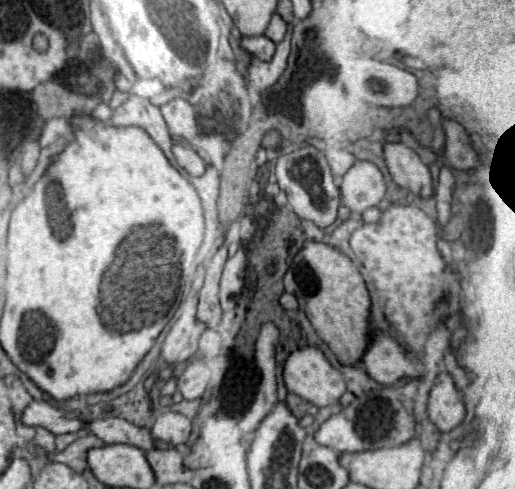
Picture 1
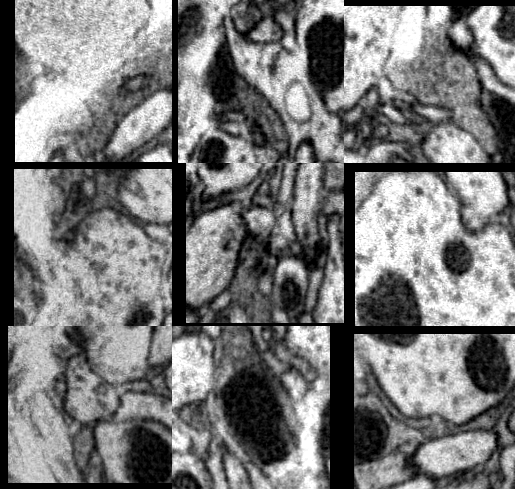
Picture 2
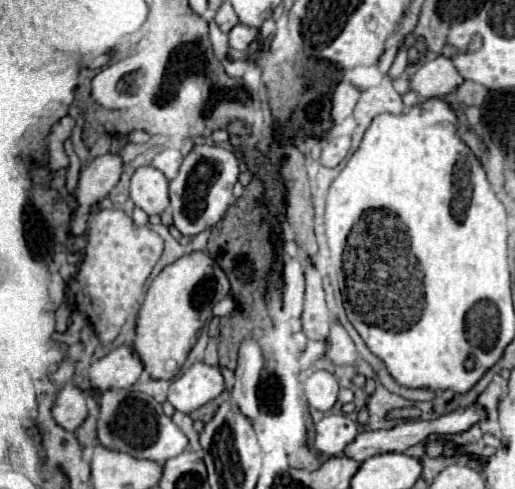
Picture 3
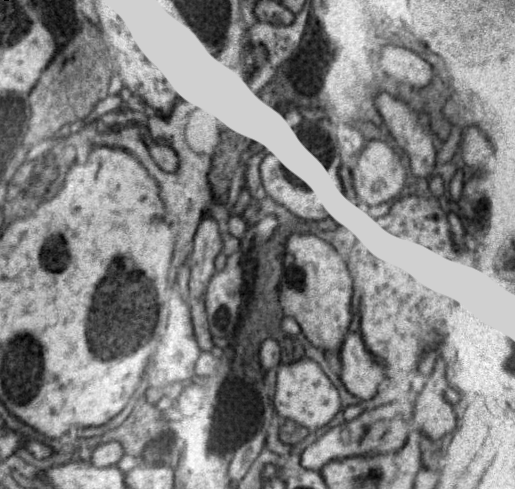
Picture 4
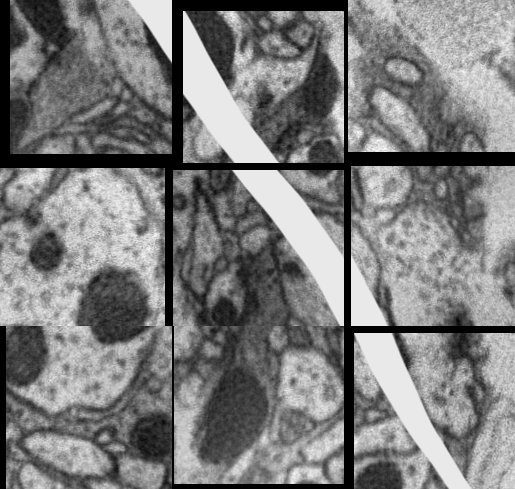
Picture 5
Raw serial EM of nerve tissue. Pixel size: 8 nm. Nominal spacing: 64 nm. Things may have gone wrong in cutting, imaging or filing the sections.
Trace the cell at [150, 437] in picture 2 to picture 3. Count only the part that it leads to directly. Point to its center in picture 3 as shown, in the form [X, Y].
[114, 476]

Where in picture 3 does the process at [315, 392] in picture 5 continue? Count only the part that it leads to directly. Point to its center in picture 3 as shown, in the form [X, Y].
[202, 382]

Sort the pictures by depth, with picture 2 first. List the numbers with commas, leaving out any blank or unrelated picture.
2, 5, 4, 1, 3

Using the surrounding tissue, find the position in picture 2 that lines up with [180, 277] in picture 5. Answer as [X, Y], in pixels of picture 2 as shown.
[334, 256]

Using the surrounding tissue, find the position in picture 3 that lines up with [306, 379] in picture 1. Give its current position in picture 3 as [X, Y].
[203, 387]

